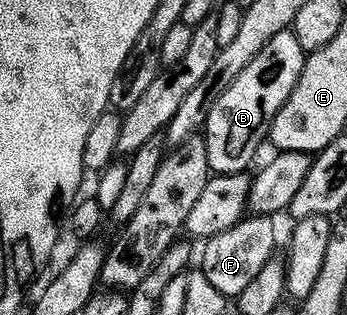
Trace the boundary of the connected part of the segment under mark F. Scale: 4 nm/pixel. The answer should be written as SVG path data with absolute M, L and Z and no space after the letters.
M249 215L240 220L237 225L229 230L215 234L204 242L205 250L201 253L199 268L207 275L211 287L219 291L227 299L236 298L259 275L259 267L267 263L267 259L274 256L273 249L273 225L268 216Z

